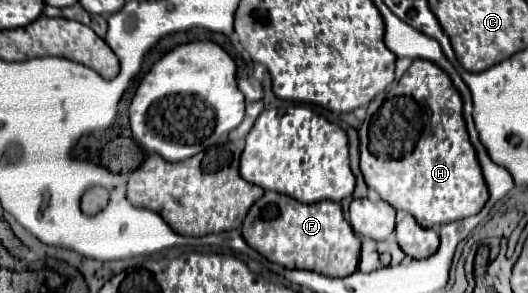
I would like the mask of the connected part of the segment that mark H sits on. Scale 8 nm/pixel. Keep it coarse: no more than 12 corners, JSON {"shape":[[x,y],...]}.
{"shape":[[414,59],[396,93],[428,105],[416,149],[366,185],[426,229],[480,213],[488,187],[462,97]]}

